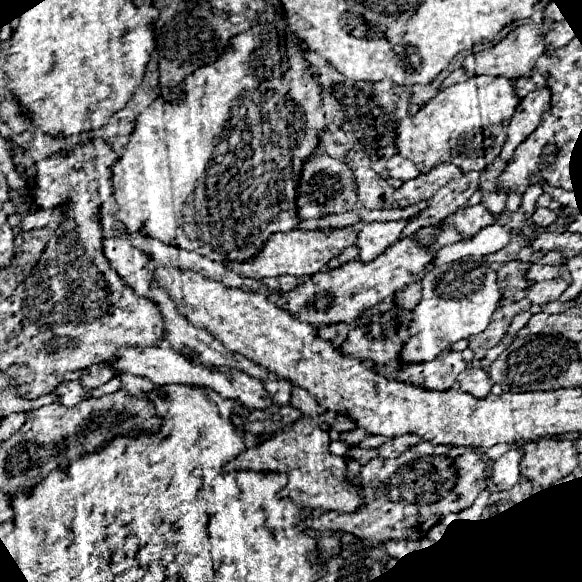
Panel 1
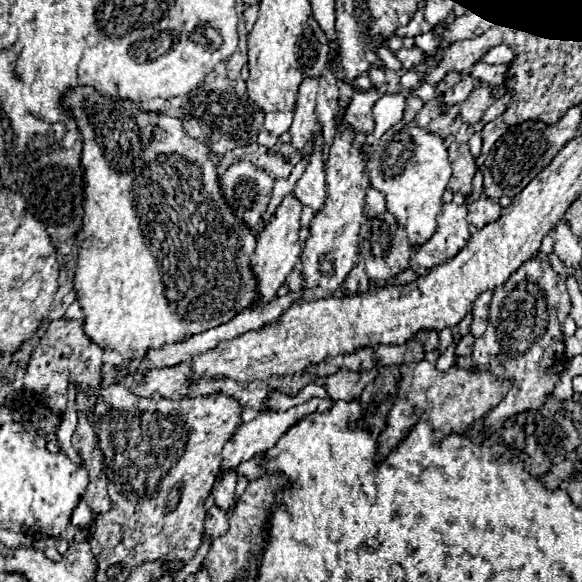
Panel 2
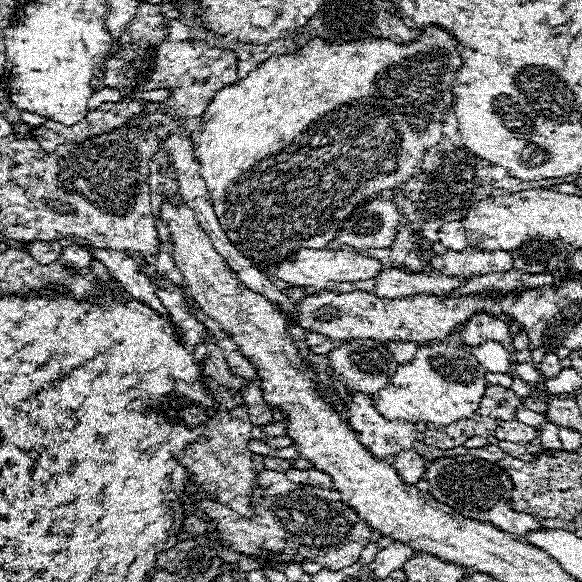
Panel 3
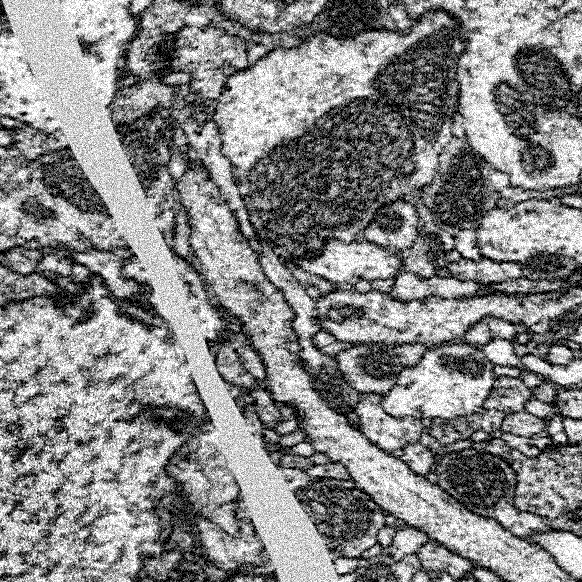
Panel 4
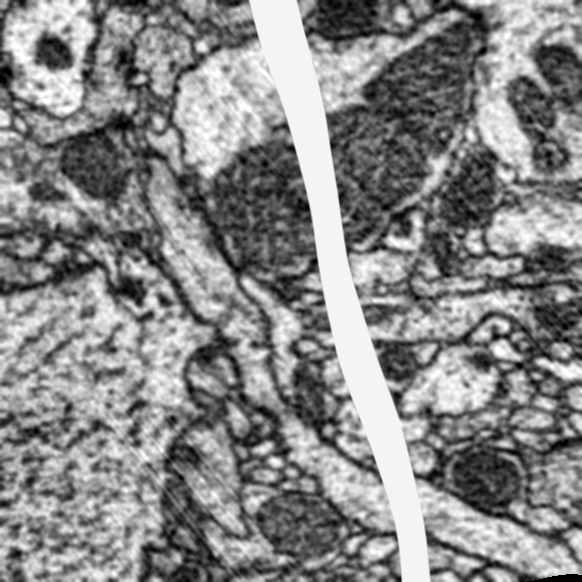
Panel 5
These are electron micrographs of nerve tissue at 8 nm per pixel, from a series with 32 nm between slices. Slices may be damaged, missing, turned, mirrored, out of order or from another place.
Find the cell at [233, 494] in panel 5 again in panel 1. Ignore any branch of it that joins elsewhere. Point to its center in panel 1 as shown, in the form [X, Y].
[317, 478]

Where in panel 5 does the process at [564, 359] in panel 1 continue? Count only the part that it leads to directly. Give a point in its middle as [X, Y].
[494, 480]

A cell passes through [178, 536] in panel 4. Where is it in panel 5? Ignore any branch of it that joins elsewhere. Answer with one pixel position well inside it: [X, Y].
[186, 537]

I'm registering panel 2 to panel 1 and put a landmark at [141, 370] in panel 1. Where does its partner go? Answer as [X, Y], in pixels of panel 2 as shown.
[253, 450]

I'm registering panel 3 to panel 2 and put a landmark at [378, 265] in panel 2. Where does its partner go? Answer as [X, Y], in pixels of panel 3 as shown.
[339, 361]

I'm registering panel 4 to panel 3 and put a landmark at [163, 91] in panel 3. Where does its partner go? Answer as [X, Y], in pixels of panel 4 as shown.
[181, 76]

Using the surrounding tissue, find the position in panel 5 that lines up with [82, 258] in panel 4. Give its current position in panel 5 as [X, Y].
[87, 247]

